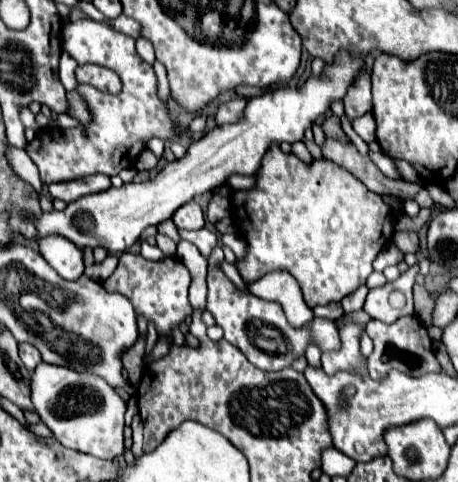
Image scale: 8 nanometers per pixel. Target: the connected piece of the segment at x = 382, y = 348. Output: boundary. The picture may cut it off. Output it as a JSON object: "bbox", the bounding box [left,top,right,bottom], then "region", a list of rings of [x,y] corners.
{"bbox":[365,317,441,379],"region":[[[401,317],[395,323],[379,323],[379,321],[369,321],[365,331],[373,339],[373,353],[369,355],[369,375],[371,379],[385,379],[387,371],[397,369],[405,375],[419,377],[425,373],[439,373],[441,365],[433,353],[431,347],[431,337],[425,329],[425,325],[417,317]]]}

